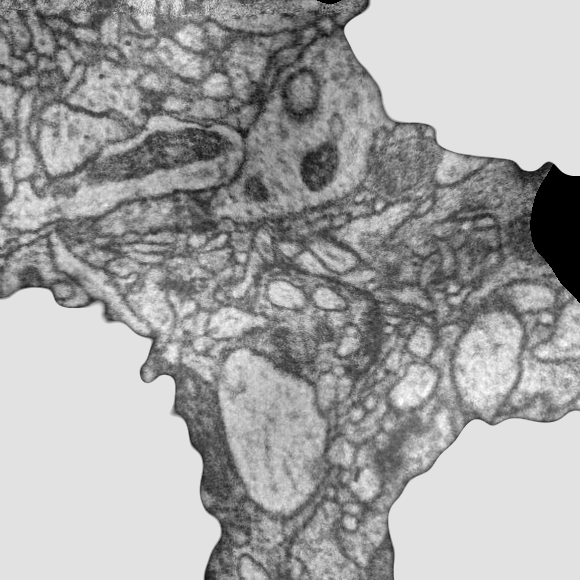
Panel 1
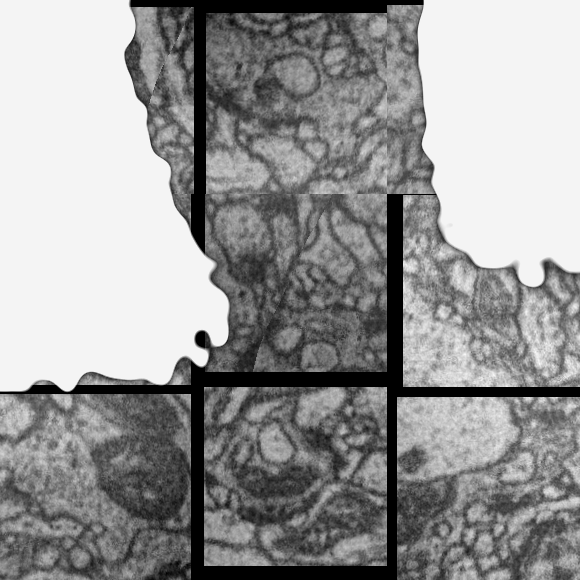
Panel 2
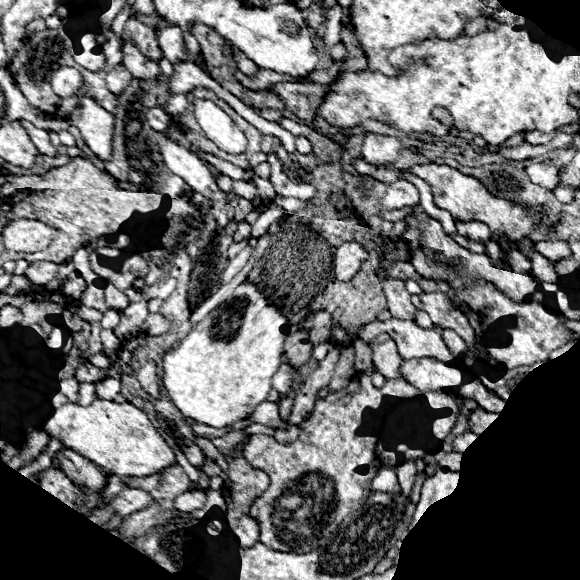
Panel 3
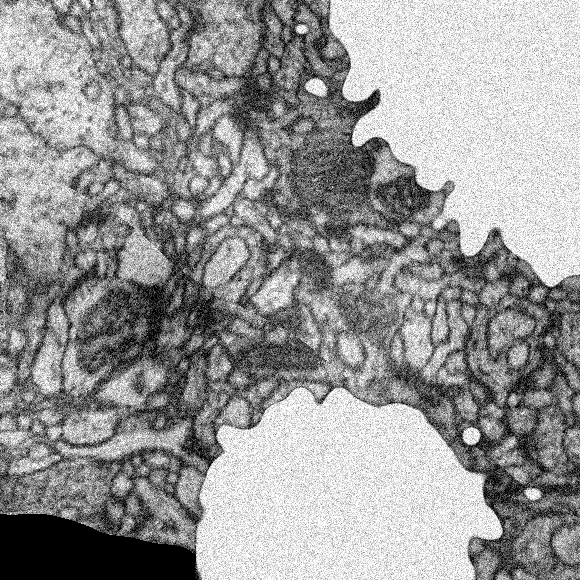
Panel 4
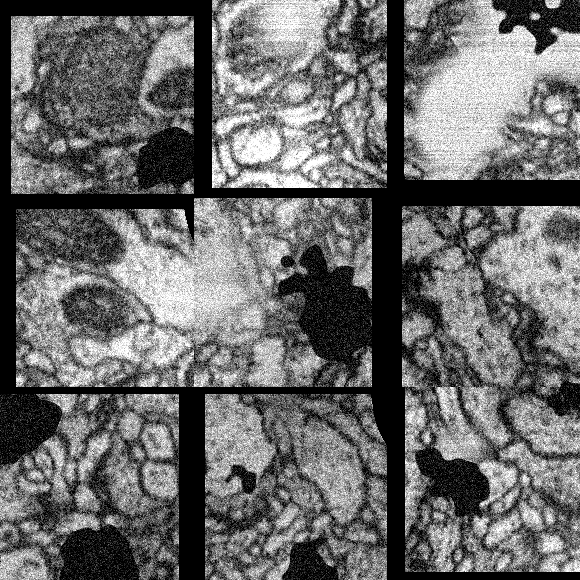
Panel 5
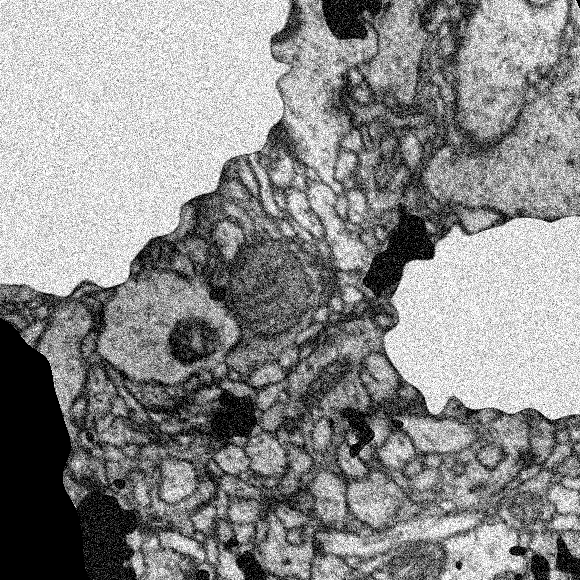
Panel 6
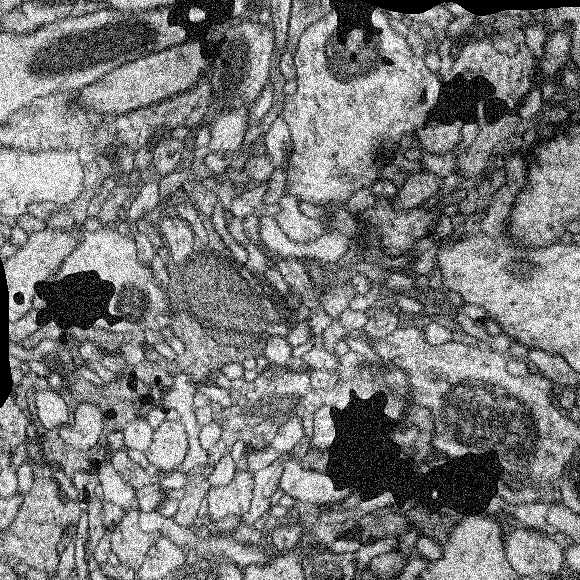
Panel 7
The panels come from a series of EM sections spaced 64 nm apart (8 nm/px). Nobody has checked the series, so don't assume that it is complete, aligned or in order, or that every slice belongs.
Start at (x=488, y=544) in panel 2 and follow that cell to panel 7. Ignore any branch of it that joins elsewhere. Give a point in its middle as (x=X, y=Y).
(x=137, y=435)

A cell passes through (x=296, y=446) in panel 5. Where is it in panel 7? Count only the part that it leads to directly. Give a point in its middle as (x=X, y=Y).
(x=15, y=281)

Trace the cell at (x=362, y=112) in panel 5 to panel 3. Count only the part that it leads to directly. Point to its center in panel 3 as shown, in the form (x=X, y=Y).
(x=143, y=36)

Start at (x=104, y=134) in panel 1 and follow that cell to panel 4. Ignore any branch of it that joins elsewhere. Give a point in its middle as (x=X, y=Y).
(x=88, y=425)

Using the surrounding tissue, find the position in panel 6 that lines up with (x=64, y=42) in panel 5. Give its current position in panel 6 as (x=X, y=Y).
(x=292, y=237)

